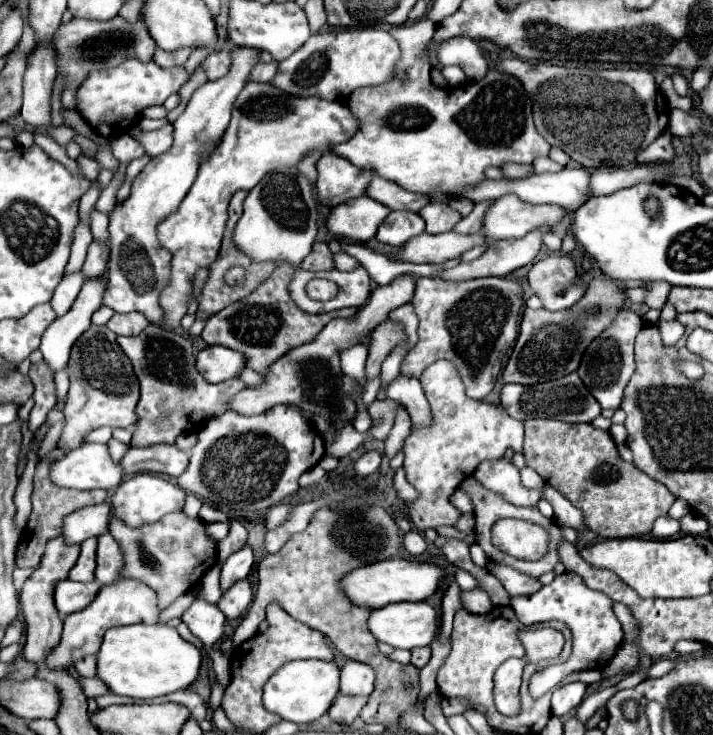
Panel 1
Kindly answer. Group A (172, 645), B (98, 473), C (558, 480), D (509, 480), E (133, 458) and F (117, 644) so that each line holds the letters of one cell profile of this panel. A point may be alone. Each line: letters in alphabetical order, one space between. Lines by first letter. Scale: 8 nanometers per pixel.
A F
B
C
D
E

